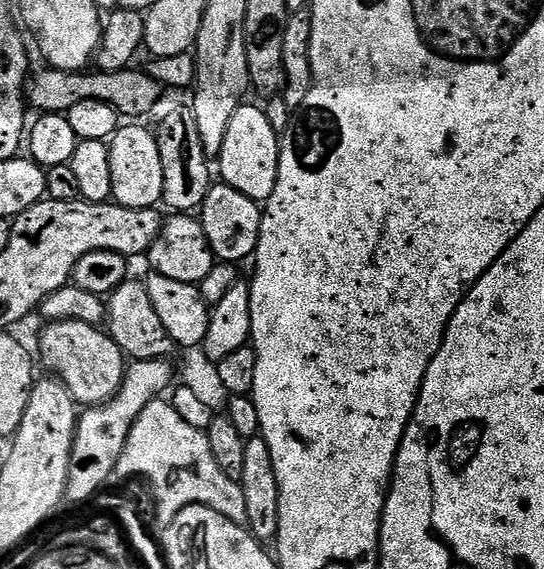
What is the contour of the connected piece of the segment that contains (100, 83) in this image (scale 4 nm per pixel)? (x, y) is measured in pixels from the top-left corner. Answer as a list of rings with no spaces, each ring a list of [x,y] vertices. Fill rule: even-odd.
[[[127,67],[121,72],[103,72],[101,70],[83,70],[76,72],[61,72],[47,70],[38,77],[35,75],[28,84],[28,104],[31,109],[39,108],[42,114],[65,114],[76,102],[108,102],[118,111],[122,118],[146,118],[158,104],[158,99],[164,93],[164,88],[153,80],[146,70],[133,72],[133,67]]]

